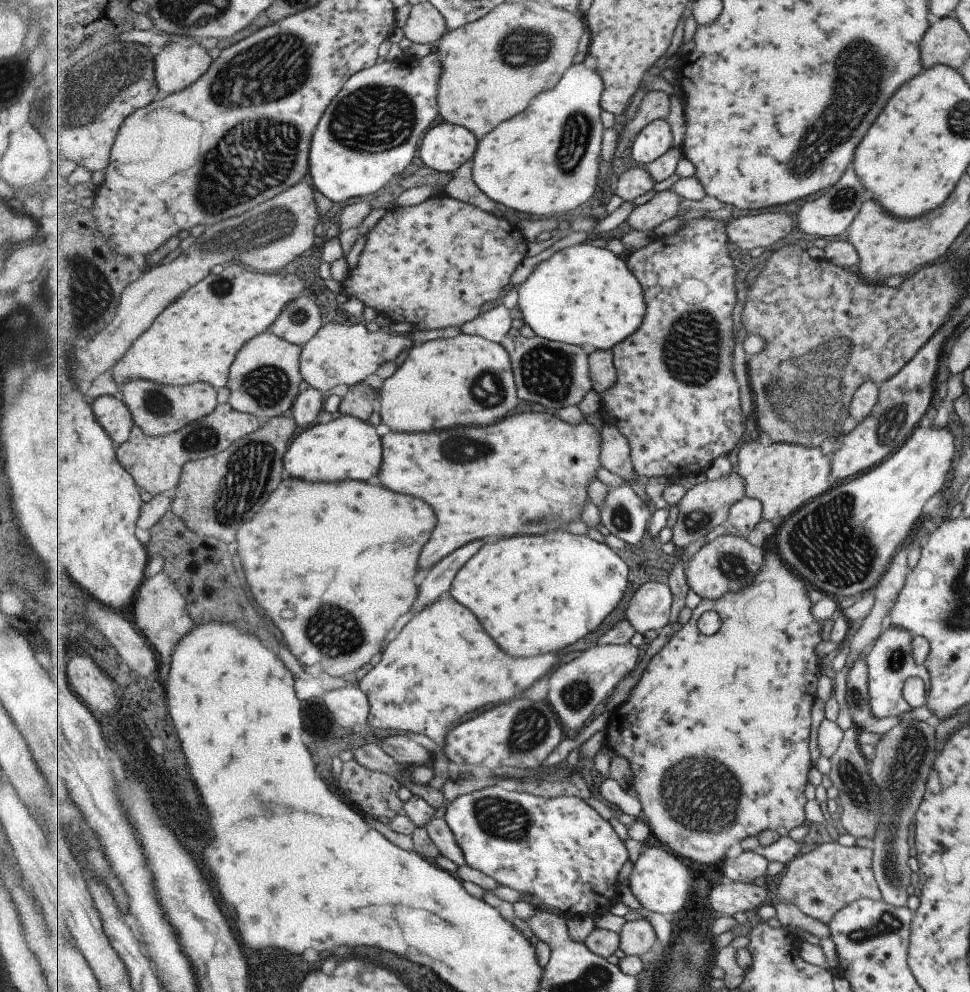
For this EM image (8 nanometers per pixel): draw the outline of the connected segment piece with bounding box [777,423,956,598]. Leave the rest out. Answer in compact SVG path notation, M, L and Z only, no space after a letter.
M917 426L911 435L901 444L898 450L887 456L872 470L848 478L844 484L828 489L824 496L811 500L806 506L786 520L777 536L777 544L782 558L792 568L814 584L814 588L822 593L833 596L854 597L871 591L885 573L895 552L911 538L915 532L924 504L942 490L946 484L946 476L954 462L954 437L946 427Z

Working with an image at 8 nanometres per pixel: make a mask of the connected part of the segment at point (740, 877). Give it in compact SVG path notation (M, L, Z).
M757 850L744 851L736 858L724 862L724 880L754 883L768 874L770 861Z

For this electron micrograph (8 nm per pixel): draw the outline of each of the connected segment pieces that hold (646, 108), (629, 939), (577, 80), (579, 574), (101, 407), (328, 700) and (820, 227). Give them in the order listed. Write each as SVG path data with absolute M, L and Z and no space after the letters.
M664 90L652 91L643 100L636 116L628 126L624 126L626 138L620 144L622 150L632 148L634 140L649 125L657 120L670 118L672 114L672 95Z
M638 919L626 923L621 932L621 949L626 955L644 956L648 952L656 952L658 936L652 922L645 919Z
M578 63L572 65L568 72L563 76L560 84L551 91L543 92L531 107L527 111L521 112L516 115L514 119L507 120L502 123L495 131L492 131L486 138L480 141L480 147L475 158L474 170L475 181L479 184L479 187L491 198L498 206L508 206L512 210L518 210L518 212L527 212L528 214L534 214L534 216L560 216L564 214L570 214L572 210L580 208L582 204L586 204L590 198L594 198L596 190L598 190L598 182L600 182L600 164L602 164L602 150L604 150L604 120L602 120L602 96L607 91L606 82L603 76L598 74L598 70L594 68L588 68L586 64Z
M566 530L487 544L460 571L450 592L471 608L510 656L558 653L596 632L630 588L630 566L607 544Z
M119 394L102 395L94 401L96 416L112 435L117 446L131 439L137 422L131 408Z
M361 686L327 692L322 700L341 726L360 734L372 730L371 700Z
M850 167L847 174L842 176L834 187L827 189L816 200L806 203L806 206L802 208L802 212L798 214L798 226L800 226L800 230L806 230L808 234L814 234L814 236L836 238L836 236L848 232L851 224L863 208L863 204L872 198L872 191L865 189L863 181L860 180L855 168Z

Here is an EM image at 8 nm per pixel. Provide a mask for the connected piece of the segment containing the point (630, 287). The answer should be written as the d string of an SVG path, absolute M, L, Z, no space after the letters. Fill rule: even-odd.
M599 242L580 243L558 251L534 270L519 292L518 304L523 318L536 334L553 341L580 345L591 351L612 351L630 339L643 328L649 311L643 282L622 255L614 254Z

